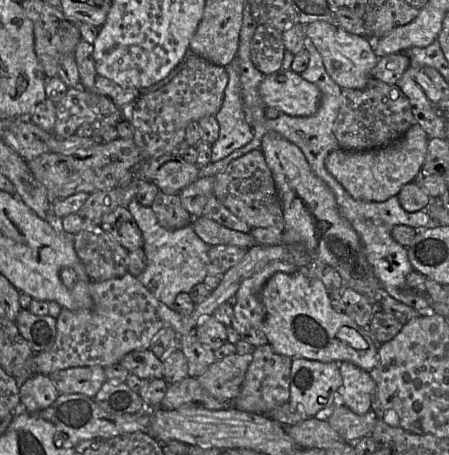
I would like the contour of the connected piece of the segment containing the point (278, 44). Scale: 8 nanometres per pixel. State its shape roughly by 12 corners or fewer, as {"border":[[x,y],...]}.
{"border":[[258,25],[251,40],[254,67],[282,70],[282,32]]}

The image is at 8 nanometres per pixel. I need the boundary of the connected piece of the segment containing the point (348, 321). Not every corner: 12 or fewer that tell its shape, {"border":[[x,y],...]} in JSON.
{"border":[[306,270],[261,291],[264,332],[290,358],[369,372],[378,345]]}

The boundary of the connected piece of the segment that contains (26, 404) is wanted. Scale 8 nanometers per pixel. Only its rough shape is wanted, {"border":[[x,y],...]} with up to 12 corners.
{"border":[[48,375],[20,383],[20,408],[36,413],[60,393]]}

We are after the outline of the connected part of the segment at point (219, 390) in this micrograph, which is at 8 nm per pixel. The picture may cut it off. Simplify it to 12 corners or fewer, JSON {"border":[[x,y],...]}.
{"border":[[251,354],[228,355],[197,381],[218,400],[240,392]]}

